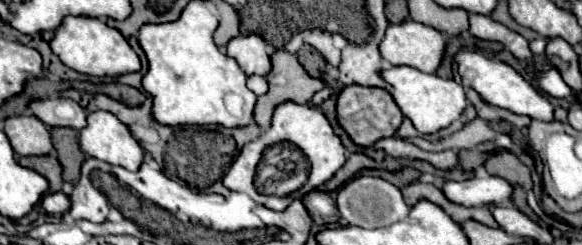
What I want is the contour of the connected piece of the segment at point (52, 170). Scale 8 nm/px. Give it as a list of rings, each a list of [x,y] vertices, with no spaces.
[[[51,154],[51,156],[29,156],[29,158],[23,158],[19,156],[17,162],[25,168],[31,168],[35,172],[39,172],[41,176],[47,178],[49,182],[49,190],[51,192],[59,192],[61,190],[61,164],[59,160]]]

